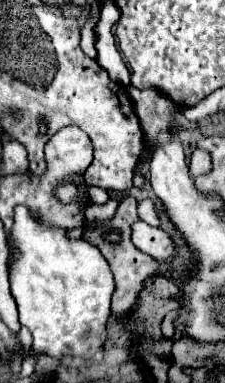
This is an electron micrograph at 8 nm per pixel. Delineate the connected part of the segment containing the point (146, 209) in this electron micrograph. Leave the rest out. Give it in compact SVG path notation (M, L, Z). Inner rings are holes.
M144 199L144 201L138 203L138 217L142 221L146 221L148 225L156 225L156 227L160 225L158 215L156 215L156 209L154 209L154 203L150 199Z

